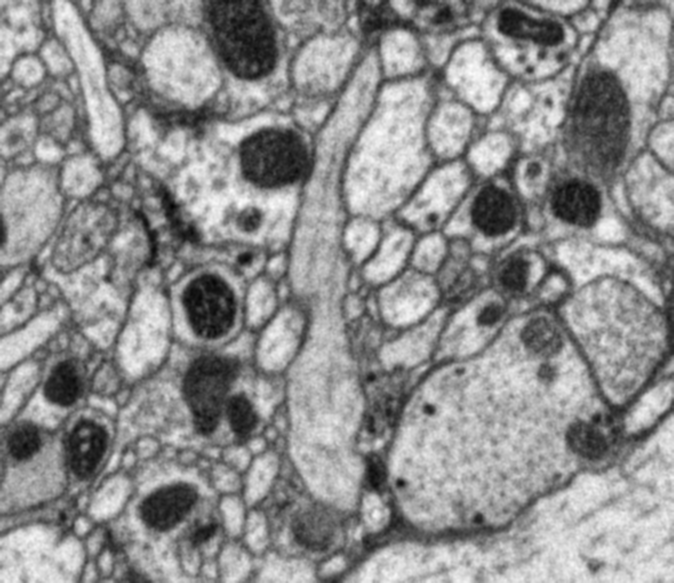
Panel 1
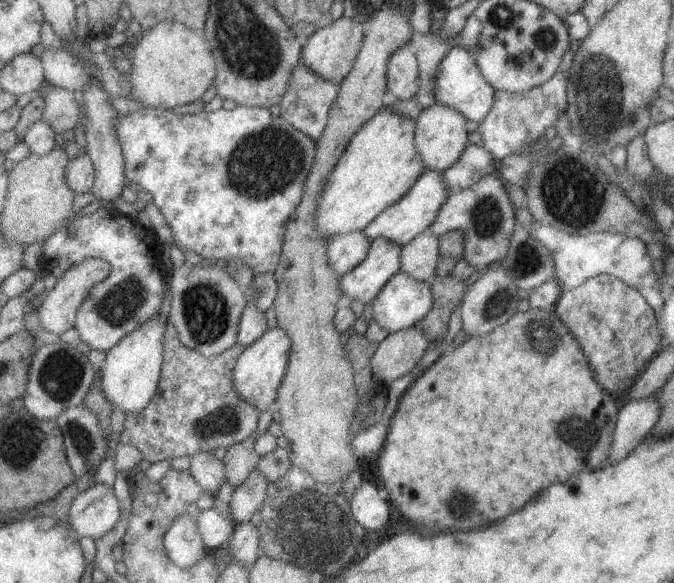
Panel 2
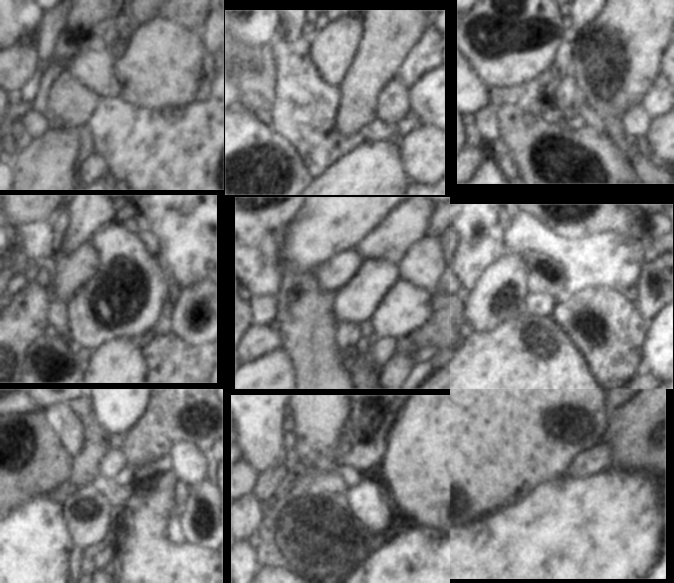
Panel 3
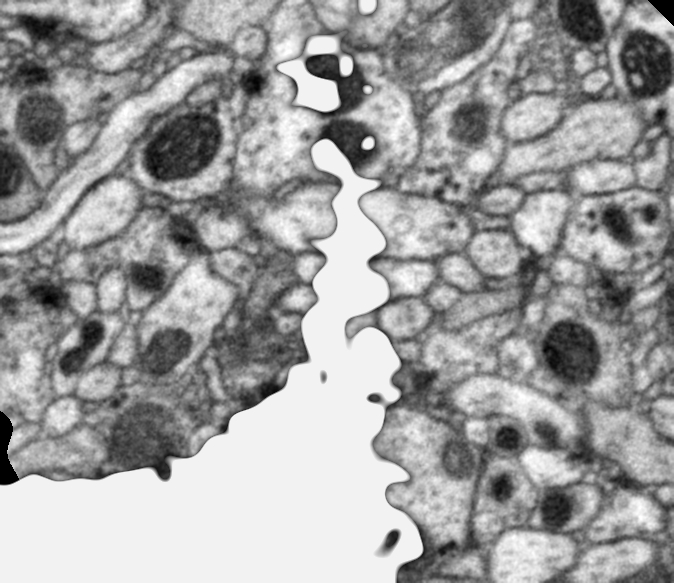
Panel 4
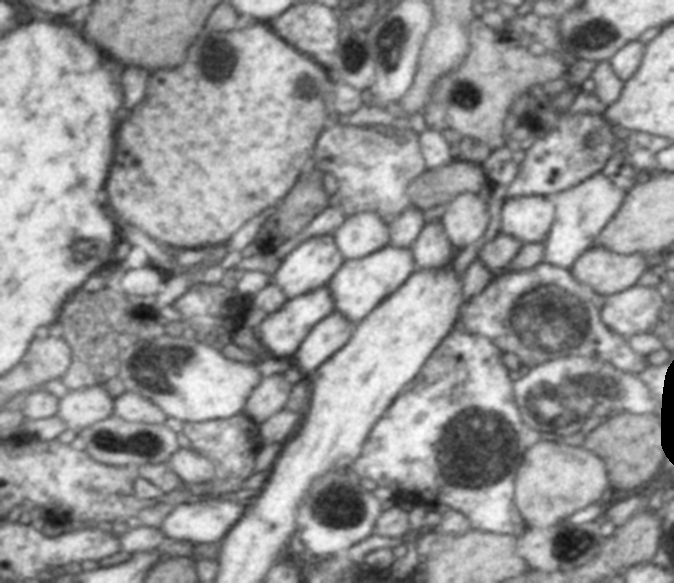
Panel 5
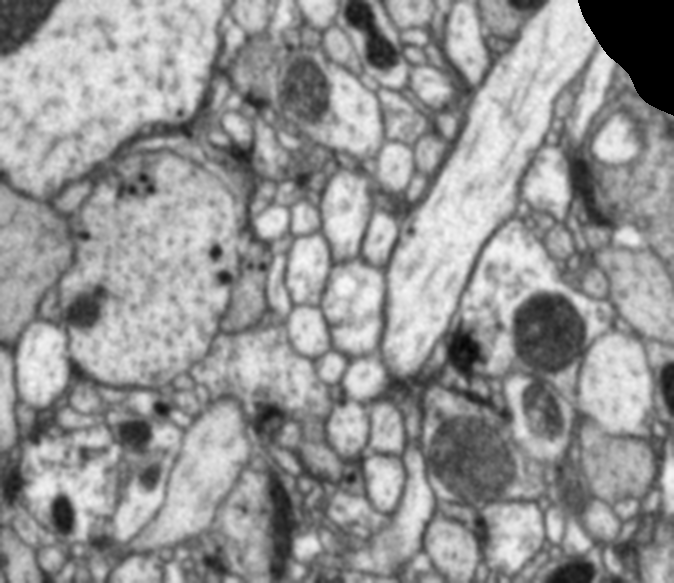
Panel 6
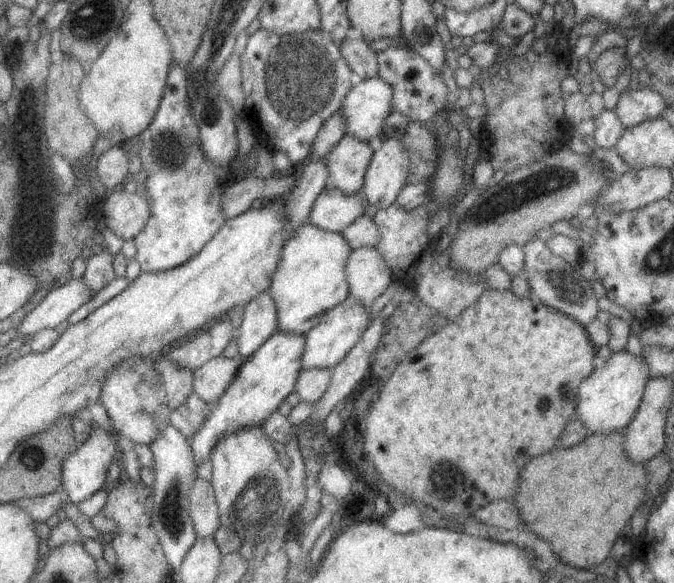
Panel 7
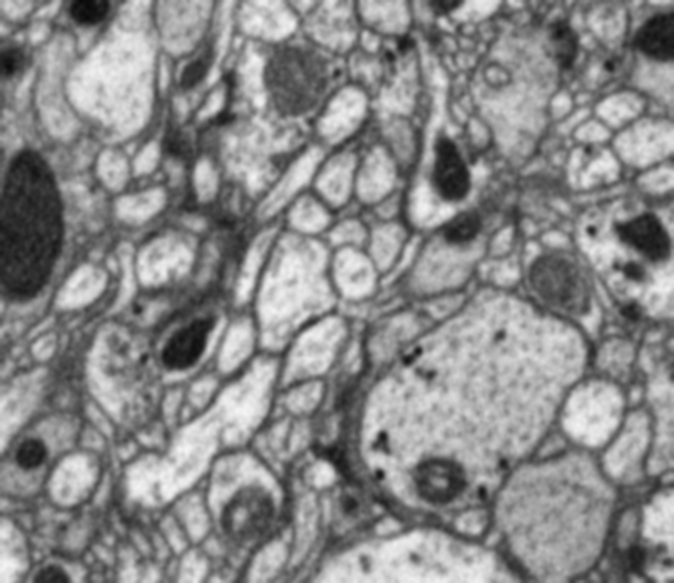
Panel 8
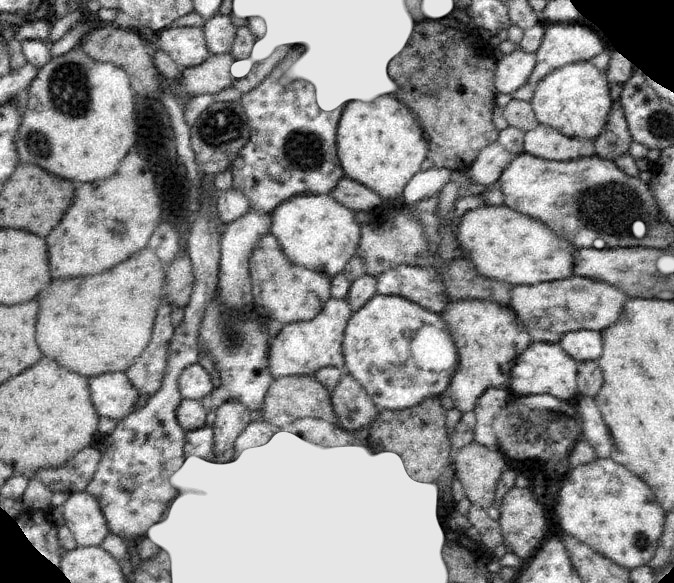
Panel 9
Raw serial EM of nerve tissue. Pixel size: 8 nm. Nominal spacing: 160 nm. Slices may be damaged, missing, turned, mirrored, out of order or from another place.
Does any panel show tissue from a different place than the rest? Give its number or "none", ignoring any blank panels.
9

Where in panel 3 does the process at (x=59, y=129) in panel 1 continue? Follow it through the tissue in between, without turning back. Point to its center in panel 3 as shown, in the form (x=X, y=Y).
(x=69, y=99)

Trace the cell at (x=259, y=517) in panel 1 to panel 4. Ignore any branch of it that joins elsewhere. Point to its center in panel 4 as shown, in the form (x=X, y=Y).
(x=63, y=414)

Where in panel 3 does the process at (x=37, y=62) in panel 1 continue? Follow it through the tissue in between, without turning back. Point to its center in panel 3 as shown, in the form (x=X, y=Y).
(x=12, y=69)

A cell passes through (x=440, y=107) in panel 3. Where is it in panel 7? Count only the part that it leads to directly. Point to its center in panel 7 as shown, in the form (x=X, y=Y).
(x=366, y=106)

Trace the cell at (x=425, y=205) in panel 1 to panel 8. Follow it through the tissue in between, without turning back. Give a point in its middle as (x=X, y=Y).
(x=294, y=289)

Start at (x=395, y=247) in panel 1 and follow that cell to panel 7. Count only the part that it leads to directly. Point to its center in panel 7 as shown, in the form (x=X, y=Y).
(x=263, y=382)

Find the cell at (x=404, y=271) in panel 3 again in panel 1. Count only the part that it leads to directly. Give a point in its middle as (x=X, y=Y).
(x=431, y=249)

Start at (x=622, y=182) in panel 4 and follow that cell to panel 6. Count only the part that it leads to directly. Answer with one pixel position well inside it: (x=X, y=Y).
(x=391, y=548)

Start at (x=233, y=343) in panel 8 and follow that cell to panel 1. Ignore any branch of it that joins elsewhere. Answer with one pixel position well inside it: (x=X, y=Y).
(x=362, y=235)

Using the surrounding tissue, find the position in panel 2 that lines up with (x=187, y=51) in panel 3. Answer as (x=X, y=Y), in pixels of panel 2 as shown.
(x=188, y=55)

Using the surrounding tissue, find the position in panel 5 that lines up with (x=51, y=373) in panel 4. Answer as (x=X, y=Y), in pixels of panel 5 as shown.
(x=76, y=435)

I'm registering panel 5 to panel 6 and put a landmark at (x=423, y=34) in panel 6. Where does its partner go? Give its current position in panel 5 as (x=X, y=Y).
(x=156, y=495)

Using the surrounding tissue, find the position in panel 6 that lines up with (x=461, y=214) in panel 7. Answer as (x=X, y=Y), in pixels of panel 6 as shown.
(x=268, y=421)

